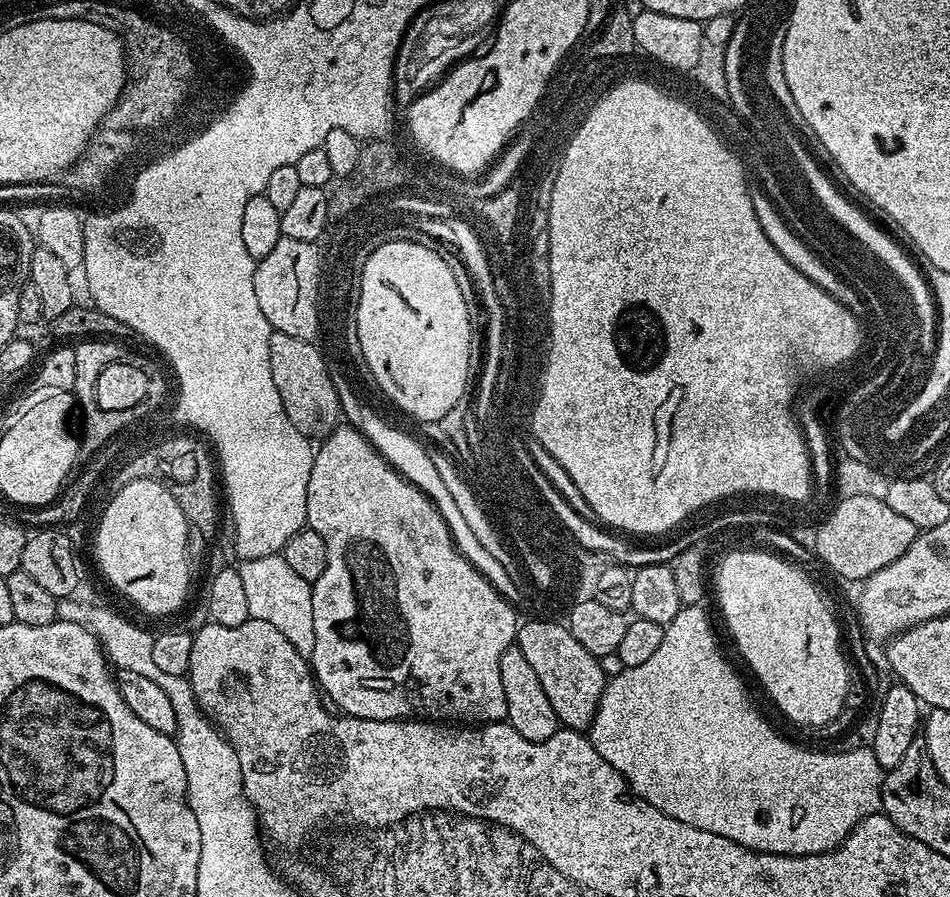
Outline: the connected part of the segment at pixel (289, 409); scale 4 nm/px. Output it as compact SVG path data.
M273 332L270 342L270 374L274 374L274 386L278 386L278 398L282 398L284 412L290 418L294 430L319 442L331 434L341 423L340 399L334 382L328 373L325 353L320 353L313 341L290 338L290 334Z

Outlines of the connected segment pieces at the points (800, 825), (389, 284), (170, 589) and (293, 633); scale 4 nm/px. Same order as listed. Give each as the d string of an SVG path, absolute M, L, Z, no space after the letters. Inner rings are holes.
M685 604L681 606L675 618L673 618L669 624L664 625L662 642L659 644L657 652L655 652L648 661L642 662L638 666L624 668L617 676L611 677L611 679L605 683L600 705L594 714L594 722L592 723L592 727L587 729L586 735L588 739L592 741L594 750L598 750L598 754L602 754L602 758L606 758L606 762L610 762L610 766L614 766L614 770L618 770L618 774L622 774L625 785L627 785L635 795L639 796L640 799L650 802L650 806L662 810L662 814L670 814L670 818L678 818L678 822L686 822L686 826L698 826L698 830L710 830L710 834L722 834L722 838L730 838L730 842L738 842L742 846L746 846L755 852L769 852L770 854L782 854L783 856L809 856L810 854L835 852L844 839L847 838L867 816L875 816L881 811L880 791L884 785L885 769L878 766L878 758L874 758L871 747L849 748L847 750L839 750L840 752L811 752L810 749L799 748L798 745L791 744L786 737L779 736L779 734L760 717L759 710L748 701L748 692L744 689L743 682L736 677L735 670L724 661L724 656L720 653L719 646L716 645L716 636L712 633L712 620L708 617L707 610L700 604Z
M410 239L386 242L366 260L361 272L360 297L355 302L358 338L379 391L384 391L406 415L416 420L443 421L468 388L472 316L451 266L434 249L427 248L427 243L415 244Z
M135 480L129 484L121 484L115 489L116 497L104 508L104 517L100 520L100 525L96 528L96 560L100 563L100 568L104 571L104 576L129 600L132 604L137 604L144 612L149 612L152 616L168 616L171 612L176 612L184 604L184 599L188 596L190 581L185 577L184 568L184 520L181 519L180 511L177 511L176 504L173 504L172 497L168 493L157 488L156 483L150 484L146 480Z
M283 555L263 556L253 560L240 560L238 571L250 601L250 617L270 622L286 637L286 642L306 658L314 650L314 606L312 584L296 573L284 560Z

